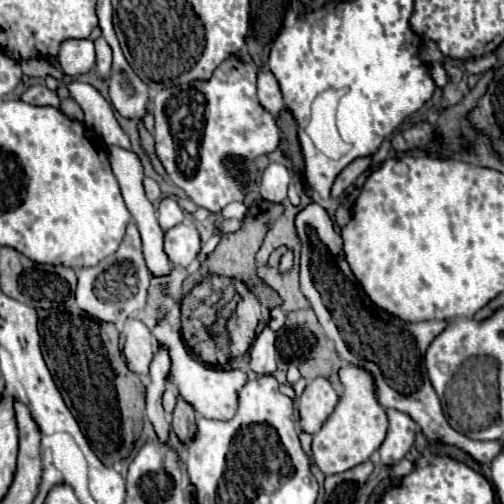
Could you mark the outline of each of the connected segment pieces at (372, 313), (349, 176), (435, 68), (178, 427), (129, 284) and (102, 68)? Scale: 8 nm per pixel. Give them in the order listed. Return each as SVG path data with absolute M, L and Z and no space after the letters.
M310 202L306 204L294 220L296 226L296 234L300 238L302 250L300 250L300 286L302 286L302 294L308 298L312 310L318 316L320 326L324 328L326 336L334 342L336 352L340 354L340 358L348 364L356 364L360 368L364 368L366 372L370 372L374 376L374 384L376 384L376 396L378 402L384 408L396 408L400 412L406 412L414 422L420 424L424 436L430 442L442 442L442 444L452 444L458 446L460 450L468 452L474 460L478 460L480 464L490 464L490 460L500 452L500 442L478 442L478 440L470 440L468 436L452 430L452 426L446 422L444 414L442 414L442 406L440 400L428 380L426 368L424 368L424 352L428 350L428 344L448 326L448 320L424 320L424 322L404 322L398 316L392 316L390 312L384 312L382 308L374 306L372 300L368 300L366 292L360 288L360 282L354 278L354 272L350 270L348 262L344 260L344 250L342 250L342 236L340 232L336 232L334 228L334 220L328 216L328 212L318 204L318 202Z
M366 156L366 158L356 158L352 164L348 164L348 166L338 174L338 178L336 178L334 186L332 186L332 196L334 196L334 198L342 196L344 190L348 190L348 188L356 182L356 178L358 178L364 170L370 168L370 164L372 164L372 158L368 158L368 156Z
M430 64L430 74L432 74L432 80L436 82L436 86L438 86L438 88L444 88L444 86L446 86L448 76L446 76L446 72L444 72L442 64Z
M178 396L176 408L174 408L174 420L172 420L172 430L178 434L180 440L188 442L196 434L196 424L194 424L194 408Z
M128 224L126 236L116 250L114 256L104 258L100 264L92 268L82 268L78 272L78 288L76 288L76 304L84 312L104 320L120 324L124 322L132 312L146 306L146 294L150 286L150 272L146 268L144 256L142 256L142 242L136 224Z
M104 38L94 40L94 46L96 46L96 70L106 78L110 72L110 64L112 64L110 46L104 42Z

